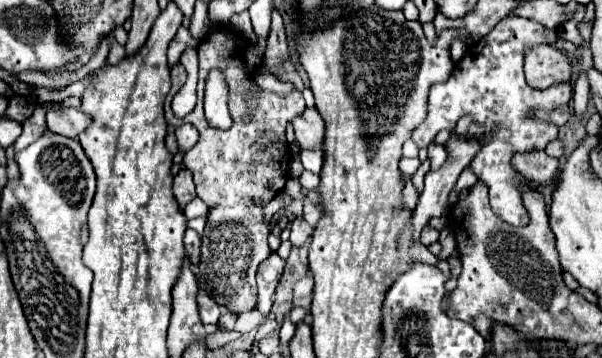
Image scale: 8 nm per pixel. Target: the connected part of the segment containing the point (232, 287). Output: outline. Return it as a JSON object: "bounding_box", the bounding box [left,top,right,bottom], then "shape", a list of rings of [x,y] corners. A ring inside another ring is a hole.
{"bounding_box":[165,26,305,314],"shape":[[[231,26],[211,28],[211,38],[203,38],[197,52],[197,106],[185,118],[175,118],[171,112],[171,100],[187,78],[185,68],[177,64],[171,68],[171,90],[165,98],[165,120],[171,126],[181,126],[183,120],[199,130],[199,142],[183,156],[183,166],[193,172],[197,196],[209,206],[209,218],[201,238],[203,246],[197,282],[211,298],[215,298],[217,304],[227,304],[233,312],[241,314],[249,308],[255,308],[255,272],[257,266],[271,254],[267,246],[269,228],[263,224],[263,210],[253,206],[251,200],[267,204],[279,190],[283,190],[291,158],[285,140],[285,126],[289,120],[303,114],[305,100],[297,90],[293,90],[289,98],[263,90],[263,98],[259,98],[259,102],[251,102],[247,98],[247,90],[258,88],[253,74],[259,62],[253,54],[253,46],[235,34]],[[213,68],[223,72],[229,86],[229,112],[233,118],[229,132],[211,128],[203,116],[205,80]]]}

